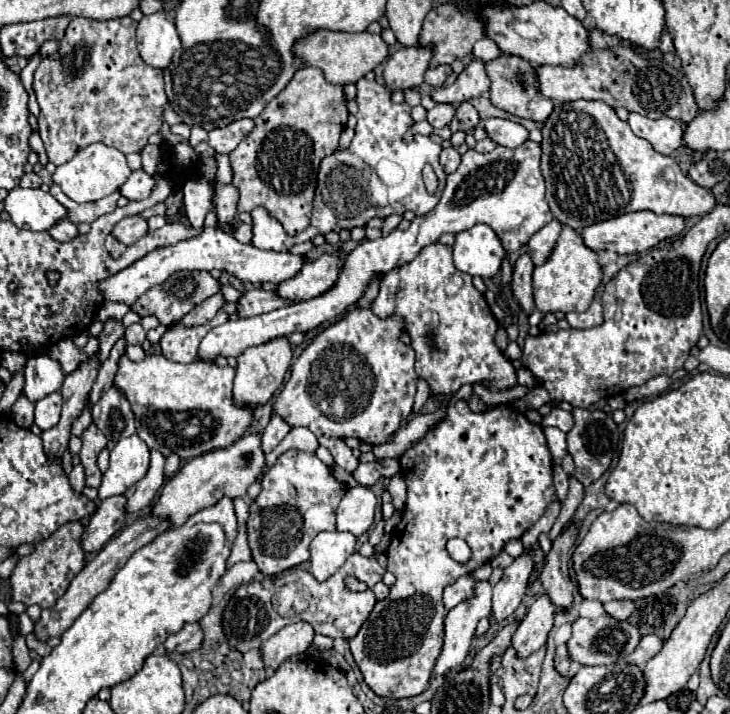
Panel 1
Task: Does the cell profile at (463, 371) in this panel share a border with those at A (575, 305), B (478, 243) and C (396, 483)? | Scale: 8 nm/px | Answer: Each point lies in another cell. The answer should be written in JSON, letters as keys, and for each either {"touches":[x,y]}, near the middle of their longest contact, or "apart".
{"A":"apart","B":{"touches":[456,267]},"C":"apart"}

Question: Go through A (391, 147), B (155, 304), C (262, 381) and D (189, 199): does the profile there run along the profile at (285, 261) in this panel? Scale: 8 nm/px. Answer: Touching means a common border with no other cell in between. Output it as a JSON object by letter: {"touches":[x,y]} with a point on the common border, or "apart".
{"A":{"touches":[267,249]},"B":{"touches":[166,280]},"C":"apart","D":{"touches":[205,218]}}

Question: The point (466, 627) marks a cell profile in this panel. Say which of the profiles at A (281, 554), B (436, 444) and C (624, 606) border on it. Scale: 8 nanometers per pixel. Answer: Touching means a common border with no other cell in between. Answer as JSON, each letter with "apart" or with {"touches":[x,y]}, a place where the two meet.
{"A":"apart","B":{"touches":[442,644]},"C":"apart"}

